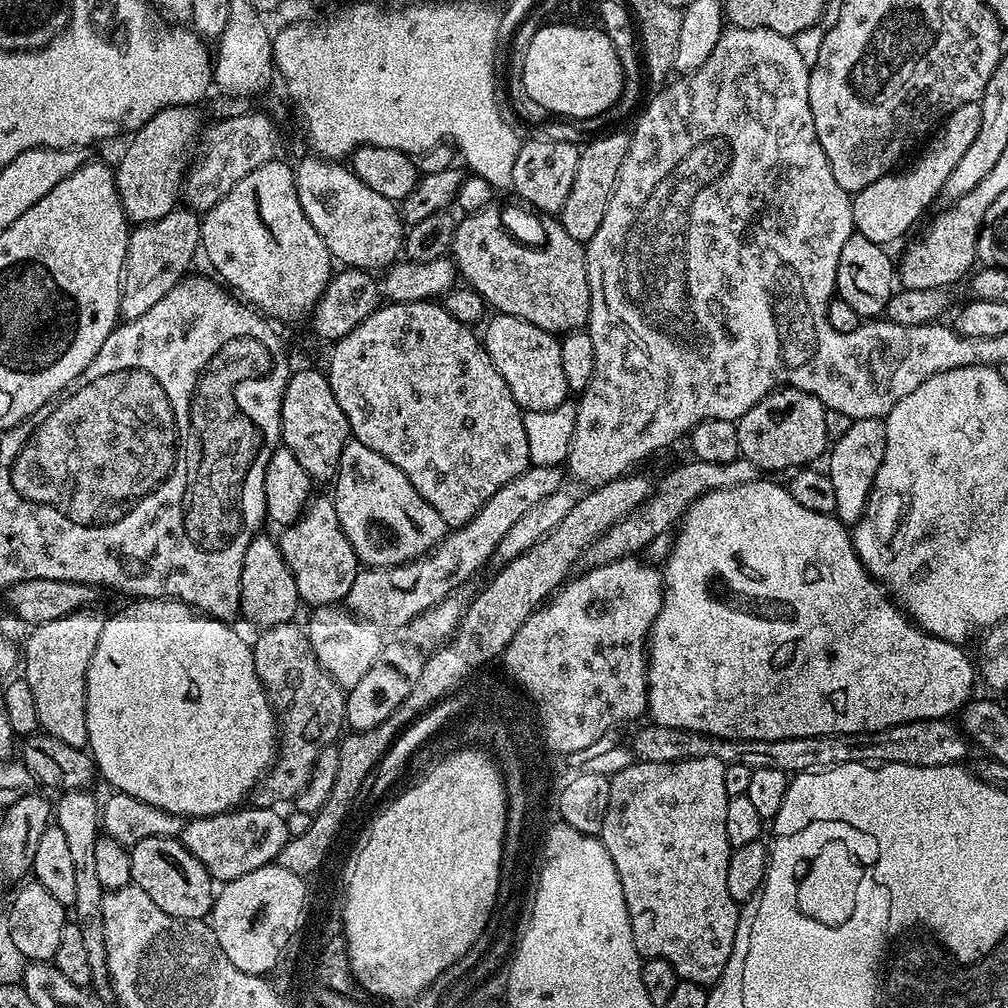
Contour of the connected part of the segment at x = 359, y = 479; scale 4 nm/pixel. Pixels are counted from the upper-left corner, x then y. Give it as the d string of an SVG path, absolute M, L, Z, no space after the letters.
M349 439L342 450L334 487L340 528L349 539L361 565L369 568L393 568L396 564L407 564L409 560L417 560L431 552L446 535L444 519L438 514L438 510L434 510L434 506L430 506L430 502L426 502L426 498L422 498L422 494L418 494L418 490L414 490L414 486L410 486L410 478L406 478L406 474L402 474L398 466L382 458L382 454L374 454L370 446L362 446L362 442Z

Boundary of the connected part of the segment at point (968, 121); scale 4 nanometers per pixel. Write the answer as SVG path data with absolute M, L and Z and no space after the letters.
M979 103L958 106L958 110L944 117L934 135L923 145L924 153L905 172L893 170L887 176L878 178L878 182L870 182L870 186L855 193L852 196L852 223L855 231L870 238L870 242L885 246L891 245L891 240L906 235L916 219L931 206L932 199L943 193L946 178L950 178L950 170L958 166L962 154L966 154L970 142L974 142L974 134L978 134L981 122Z

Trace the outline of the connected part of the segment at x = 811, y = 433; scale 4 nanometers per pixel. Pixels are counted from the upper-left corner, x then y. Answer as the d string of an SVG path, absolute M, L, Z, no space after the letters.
M787 386L775 389L736 421L741 457L764 474L787 473L811 465L829 447L828 419L824 404L814 394Z

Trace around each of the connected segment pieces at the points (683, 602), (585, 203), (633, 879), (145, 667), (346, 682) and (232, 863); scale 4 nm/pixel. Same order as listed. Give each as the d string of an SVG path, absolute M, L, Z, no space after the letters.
M757 478L750 482L742 482L742 486L730 486L726 490L714 490L702 494L689 506L684 515L678 521L675 529L676 541L668 552L668 561L662 564L664 577L664 604L660 613L650 622L646 651L648 653L648 706L647 715L651 723L662 726L674 726L682 730L694 730L707 736L716 736L720 740L777 740L778 738L810 738L811 736L825 736L826 734L858 734L859 732L877 732L886 730L890 726L898 726L902 722L914 722L915 720L943 720L959 713L960 709L973 699L972 683L978 680L978 672L974 667L974 660L967 656L961 645L951 644L937 636L931 636L929 632L923 632L914 623L908 613L888 595L883 584L879 584L872 575L862 566L858 554L852 545L849 529L836 519L835 515L826 512L806 510L806 506L798 506L794 498L790 498L787 487L783 483L775 484L772 478Z
M627 131L612 132L609 136L600 136L580 148L570 192L566 194L566 200L558 213L559 222L566 230L566 234L570 234L570 238L586 242L594 238L594 230L602 226L602 214L606 214L606 206L612 197L622 158L626 158L628 153L629 139Z
M690 758L680 762L646 762L640 760L636 764L628 764L621 772L611 773L610 802L606 806L606 814L602 822L602 830L598 838L606 846L606 854L610 854L610 862L614 862L614 870L618 870L618 882L622 882L622 894L626 898L626 910L630 914L630 930L634 938L634 946L644 958L662 958L674 966L680 980L689 980L695 984L711 986L726 970L726 962L730 958L730 950L734 946L734 938L738 930L741 909L738 901L730 898L730 886L726 886L726 870L732 857L733 848L726 838L726 774L724 764L718 758Z
M136 602L121 608L124 609L117 616L115 613L109 619L96 647L96 653L88 664L88 739L92 751L102 762L113 785L119 786L125 792L152 798L181 810L192 810L195 804L212 806L215 805L212 804L215 800L227 801L224 799L231 792L233 795L245 779L244 771L248 767L251 769L261 759L266 748L266 707L261 700L260 686L256 681L253 657L244 653L243 646L231 636L233 633L229 629L222 628L207 618L197 618L185 605L171 602Z
M332 606L321 607L313 611L312 616L312 641L307 641L306 647L314 657L317 664L334 678L339 688L350 689L358 686L358 681L366 675L366 670L374 666L382 647L381 629L367 620L359 619L347 610L335 612Z
M222 806L218 812L212 812L216 810L204 810L201 816L193 815L191 819L189 819L188 824L184 827L183 830L183 837L187 840L188 845L195 850L199 856L206 862L206 866L210 866L210 870L212 871L213 877L216 878L223 878L226 876L237 876L238 874L242 874L246 870L254 870L258 866L266 866L267 864L275 864L277 861L283 857L284 851L292 845L293 842L293 834L290 830L290 822L288 821L288 814L287 811L283 807L280 806L273 806L271 808L242 808L239 806L233 806L233 808L224 808L228 806Z

